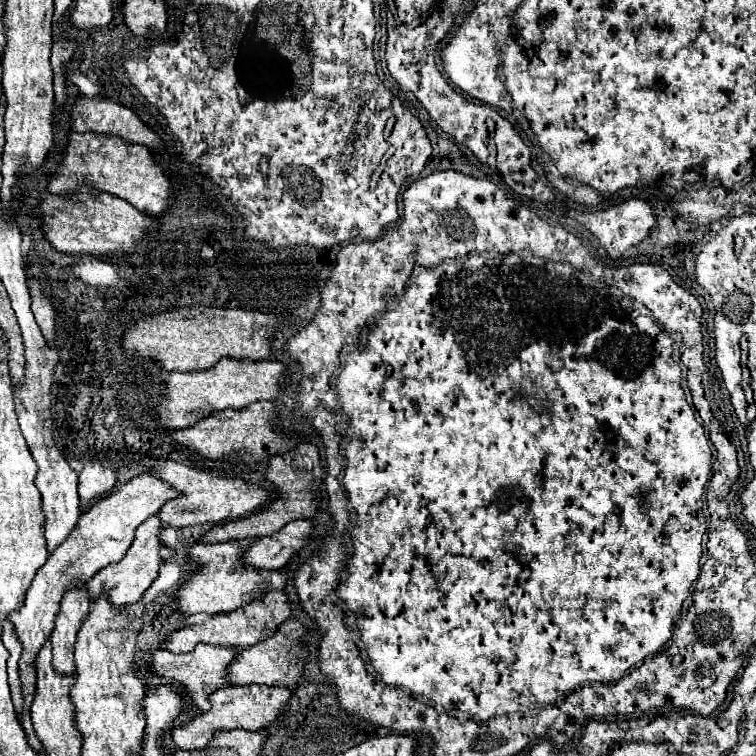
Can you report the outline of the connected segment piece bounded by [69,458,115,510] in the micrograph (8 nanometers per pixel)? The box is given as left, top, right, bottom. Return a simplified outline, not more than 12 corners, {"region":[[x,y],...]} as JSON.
{"region":[[71,458],[81,508],[109,492],[115,472],[97,458]]}

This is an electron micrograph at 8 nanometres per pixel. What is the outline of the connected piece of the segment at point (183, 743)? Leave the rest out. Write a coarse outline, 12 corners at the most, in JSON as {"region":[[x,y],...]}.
{"region":[[219,688],[211,710],[171,730],[181,750],[201,750],[217,730],[261,730],[289,688]]}

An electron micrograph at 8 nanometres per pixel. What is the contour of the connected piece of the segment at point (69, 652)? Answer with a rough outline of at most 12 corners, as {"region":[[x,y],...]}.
{"region":[[83,586],[65,592],[51,636],[57,674],[75,674],[73,646],[91,612]]}

